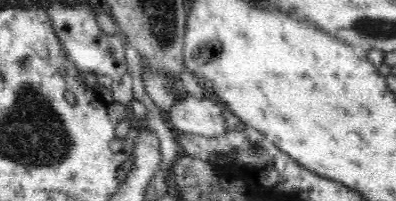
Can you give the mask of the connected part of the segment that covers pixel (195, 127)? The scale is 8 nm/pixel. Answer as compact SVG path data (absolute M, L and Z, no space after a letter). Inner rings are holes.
M184 94L170 103L165 113L170 126L177 132L198 136L222 136L226 134L226 121L222 109L215 101L198 99Z

